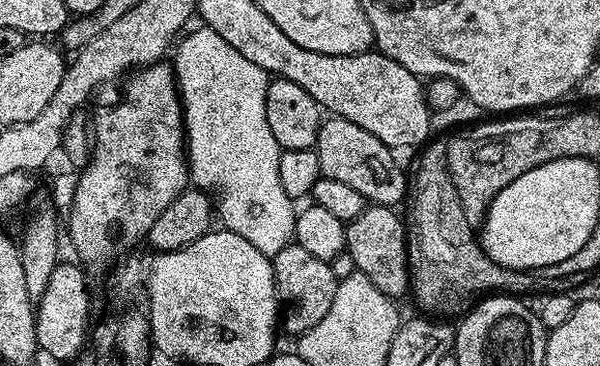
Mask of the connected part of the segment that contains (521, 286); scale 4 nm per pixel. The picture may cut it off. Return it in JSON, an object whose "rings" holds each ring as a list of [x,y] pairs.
{"rings":[[[445,142],[425,144],[422,156],[418,164],[408,175],[408,204],[410,208],[404,211],[406,224],[406,260],[410,262],[410,287],[414,299],[419,305],[428,310],[425,312],[441,315],[450,313],[461,314],[465,309],[475,306],[479,297],[487,293],[505,293],[511,297],[526,297],[529,291],[542,291],[541,293],[553,293],[566,291],[567,280],[552,280],[540,277],[537,273],[513,271],[507,267],[501,267],[496,261],[492,261],[482,250],[479,236],[470,228],[470,219],[466,216],[464,200],[460,198],[454,188],[453,179],[450,176],[449,165],[446,160],[447,144]]]}

